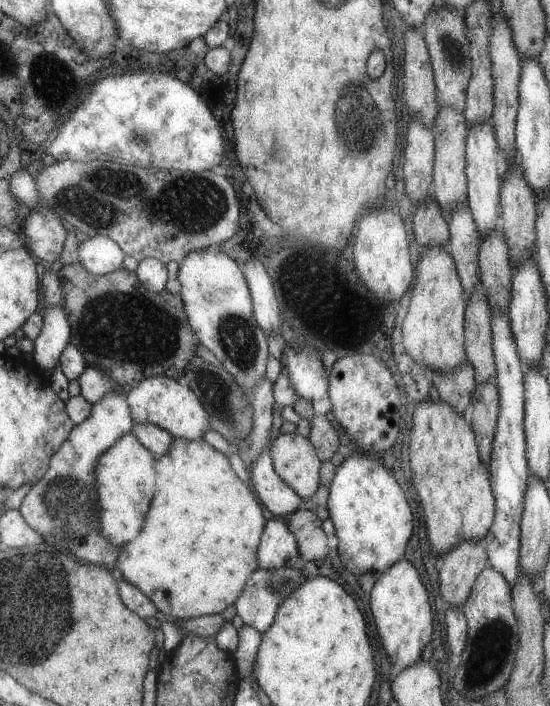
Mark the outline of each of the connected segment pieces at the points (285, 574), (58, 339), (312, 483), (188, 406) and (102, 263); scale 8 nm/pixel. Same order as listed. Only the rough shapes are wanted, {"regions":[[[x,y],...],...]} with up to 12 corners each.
{"regions":[[[293,567],[255,569],[234,604],[263,634],[278,604],[305,580]],[[63,304],[41,312],[32,358],[51,372],[70,343]],[[279,433],[274,471],[300,497],[319,486],[319,456],[307,437]],[[179,380],[125,391],[134,423],[199,440],[209,413]],[[80,237],[77,260],[92,275],[122,266],[110,238]]]}

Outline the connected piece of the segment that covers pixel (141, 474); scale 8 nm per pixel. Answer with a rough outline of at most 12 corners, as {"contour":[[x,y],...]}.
{"contour":[[126,432],[97,460],[98,533],[133,540],[155,456]]}

